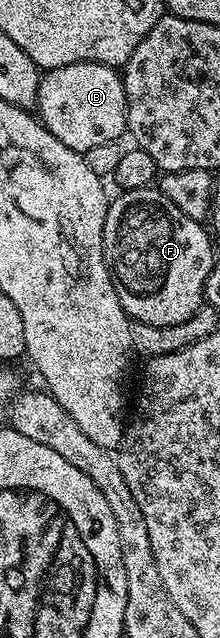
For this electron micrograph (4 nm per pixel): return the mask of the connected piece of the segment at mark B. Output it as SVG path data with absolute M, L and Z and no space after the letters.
M92 61L46 70L39 79L37 117L65 147L78 153L110 141L118 142L127 133L127 100L120 70Z

